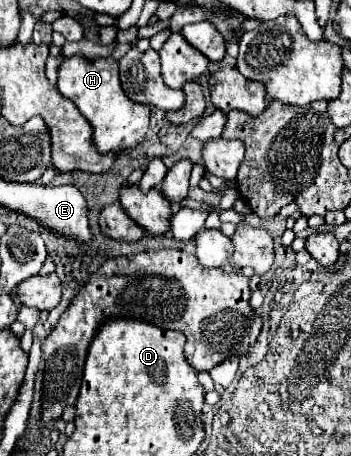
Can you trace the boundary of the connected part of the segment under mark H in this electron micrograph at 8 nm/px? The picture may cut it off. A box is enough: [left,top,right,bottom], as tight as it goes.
[57,57,149,153]

